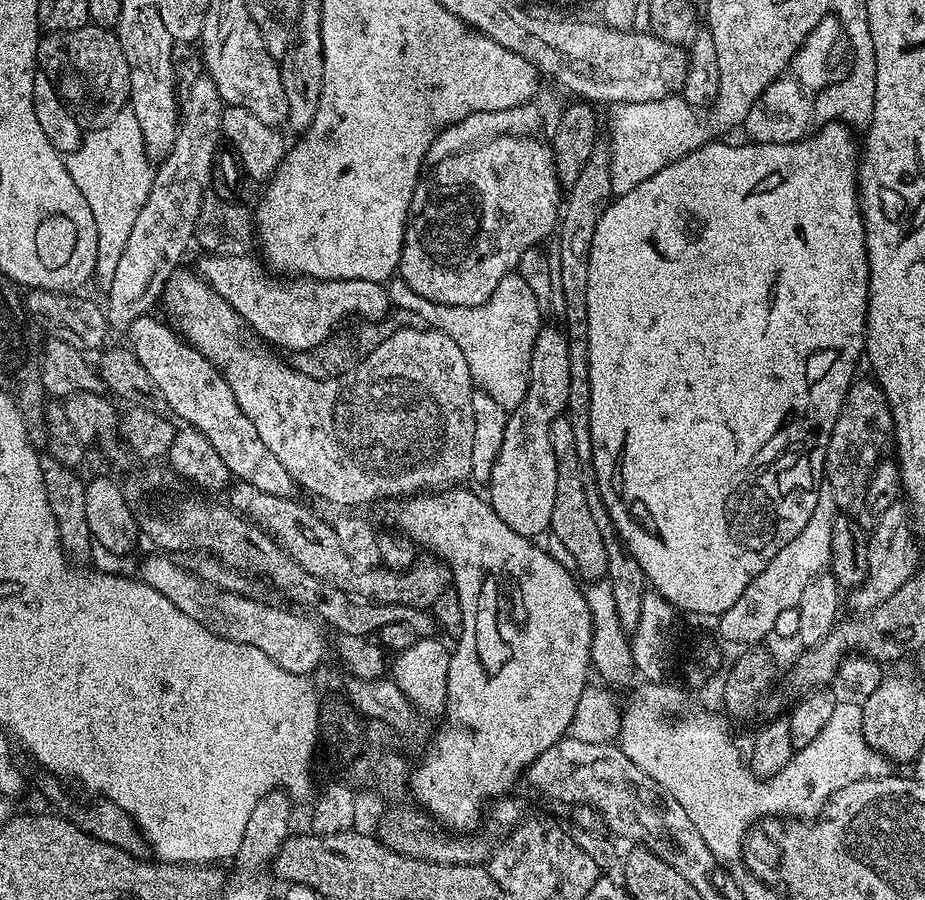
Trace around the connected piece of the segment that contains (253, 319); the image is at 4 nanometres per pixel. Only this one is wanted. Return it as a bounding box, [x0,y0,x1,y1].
[198,254,392,354]

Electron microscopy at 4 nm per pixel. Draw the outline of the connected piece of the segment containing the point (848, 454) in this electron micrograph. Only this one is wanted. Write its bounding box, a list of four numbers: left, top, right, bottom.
[824,379,894,514]

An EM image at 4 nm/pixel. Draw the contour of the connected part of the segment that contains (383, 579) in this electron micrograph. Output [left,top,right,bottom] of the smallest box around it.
[227,480,450,609]

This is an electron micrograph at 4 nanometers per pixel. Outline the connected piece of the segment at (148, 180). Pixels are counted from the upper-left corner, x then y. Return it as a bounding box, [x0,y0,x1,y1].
[66,110,154,292]

